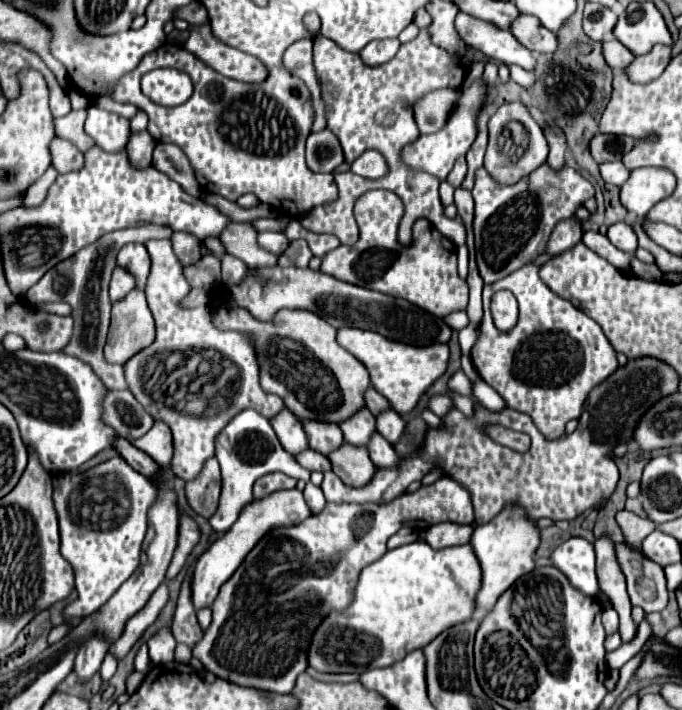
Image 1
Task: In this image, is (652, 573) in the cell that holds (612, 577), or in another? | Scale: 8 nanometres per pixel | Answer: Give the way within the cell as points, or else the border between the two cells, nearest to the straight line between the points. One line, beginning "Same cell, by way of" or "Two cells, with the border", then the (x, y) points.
Two cells, with the border (615, 544), (616, 560), (619, 562), (620, 570), (624, 573), (627, 584), (628, 596), (630, 597), (633, 607)

